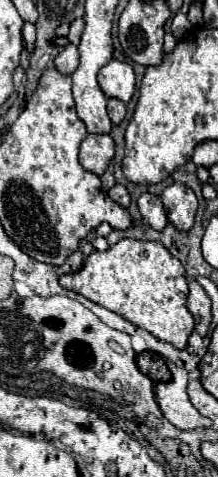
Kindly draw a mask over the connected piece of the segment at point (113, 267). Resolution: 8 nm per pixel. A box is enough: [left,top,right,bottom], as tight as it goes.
[59,239,195,349]

